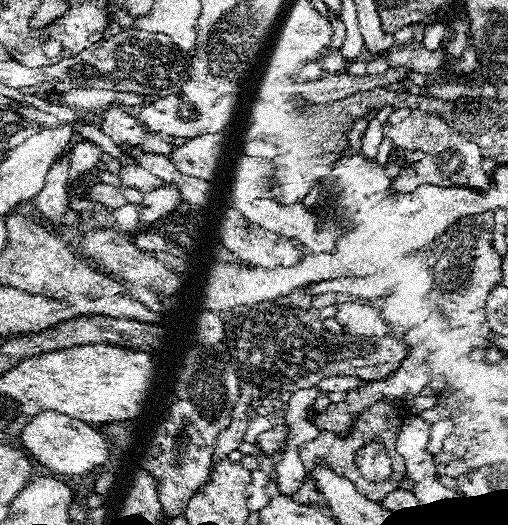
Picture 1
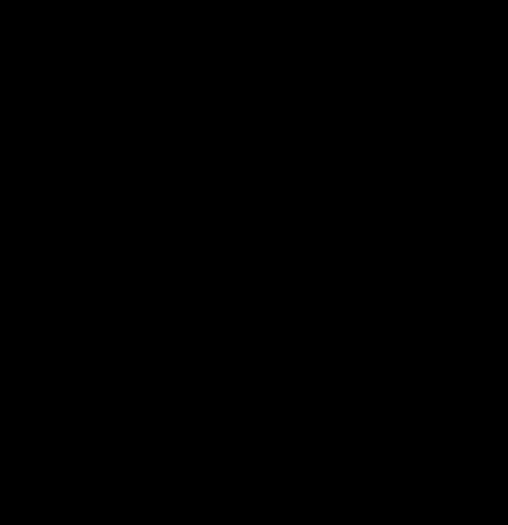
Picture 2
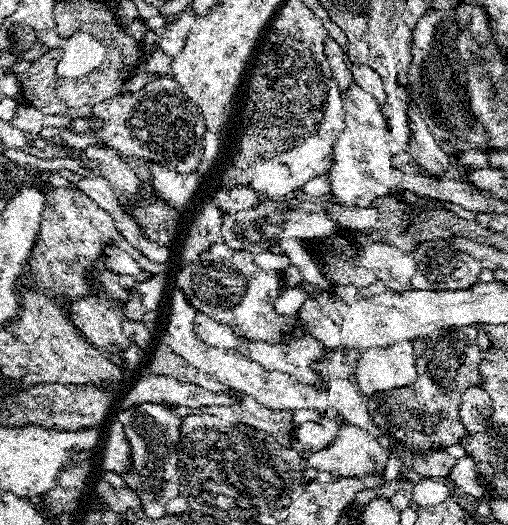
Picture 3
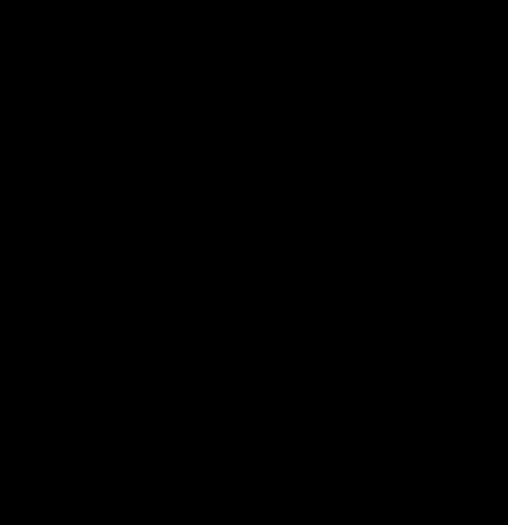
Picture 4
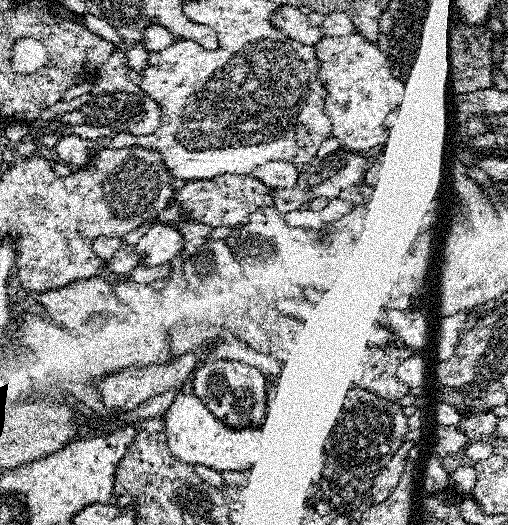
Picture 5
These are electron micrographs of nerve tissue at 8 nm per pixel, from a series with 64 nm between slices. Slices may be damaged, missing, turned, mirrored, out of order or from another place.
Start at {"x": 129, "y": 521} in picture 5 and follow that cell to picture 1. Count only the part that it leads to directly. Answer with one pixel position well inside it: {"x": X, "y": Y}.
{"x": 62, "y": 443}

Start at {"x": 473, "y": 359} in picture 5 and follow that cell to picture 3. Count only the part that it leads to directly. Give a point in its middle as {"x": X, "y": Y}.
{"x": 427, "y": 416}

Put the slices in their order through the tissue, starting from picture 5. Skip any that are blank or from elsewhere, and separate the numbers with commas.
5, 3, 1

